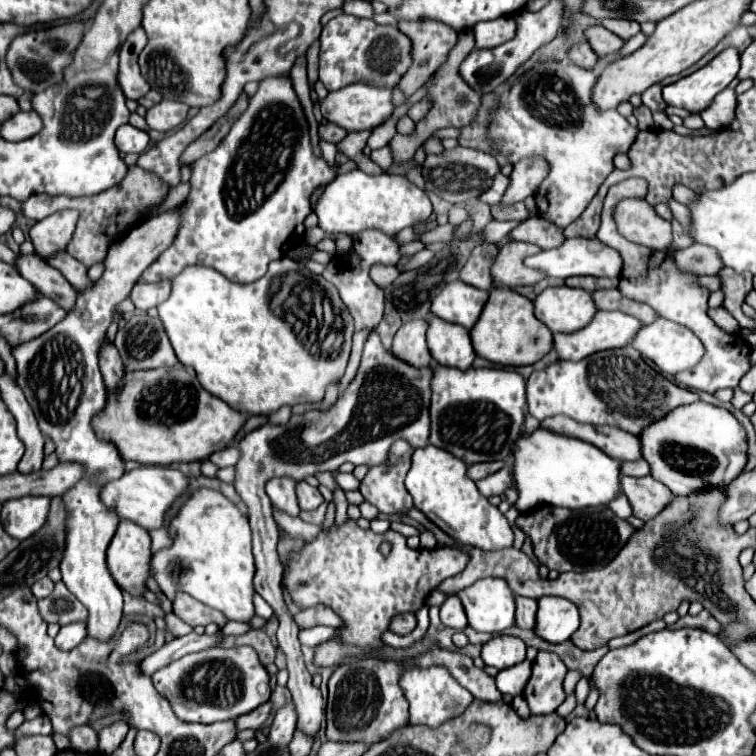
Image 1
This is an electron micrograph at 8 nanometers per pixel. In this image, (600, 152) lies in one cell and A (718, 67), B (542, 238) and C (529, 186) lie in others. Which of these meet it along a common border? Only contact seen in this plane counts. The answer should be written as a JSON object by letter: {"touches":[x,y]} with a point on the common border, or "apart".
{"A":"apart","B":{"touches":[549,221]},"C":{"touches":[544,176]}}

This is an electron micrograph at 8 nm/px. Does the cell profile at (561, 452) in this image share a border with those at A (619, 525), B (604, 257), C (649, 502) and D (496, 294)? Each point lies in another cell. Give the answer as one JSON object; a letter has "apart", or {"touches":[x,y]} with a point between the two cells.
{"A":{"touches":[564,507]},"B":"apart","C":{"touches":[620,484]},"D":"apart"}

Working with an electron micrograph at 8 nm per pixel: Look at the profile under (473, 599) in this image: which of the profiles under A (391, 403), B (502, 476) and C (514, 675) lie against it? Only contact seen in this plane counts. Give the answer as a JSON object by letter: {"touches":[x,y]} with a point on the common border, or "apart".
{"A":"apart","B":"apart","C":"apart"}

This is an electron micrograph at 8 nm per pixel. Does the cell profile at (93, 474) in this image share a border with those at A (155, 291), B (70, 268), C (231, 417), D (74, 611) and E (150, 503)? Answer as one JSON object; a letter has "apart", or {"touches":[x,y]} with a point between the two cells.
{"A":{"touches":[131,288]},"B":{"touches":[86,287]},"C":{"touches":[103,437]},"D":{"touches":[77,598]},"E":{"touches":[108,503]}}

